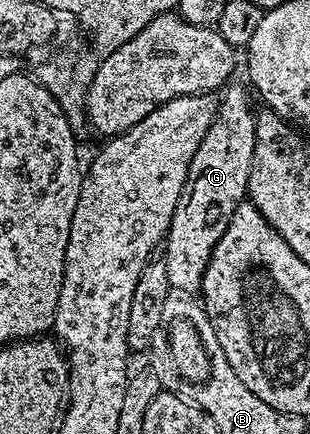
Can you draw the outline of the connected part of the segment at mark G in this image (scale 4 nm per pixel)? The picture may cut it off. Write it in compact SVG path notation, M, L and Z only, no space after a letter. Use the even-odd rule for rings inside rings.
M227 84L221 90L218 117L212 127L208 127L204 139L200 139L196 155L192 155L188 179L184 191L180 191L170 230L166 233L164 260L168 283L171 290L182 295L194 295L201 290L204 271L216 243L220 243L236 207L248 197L252 151L256 147L256 109L250 106L251 90L245 84L234 84Z

